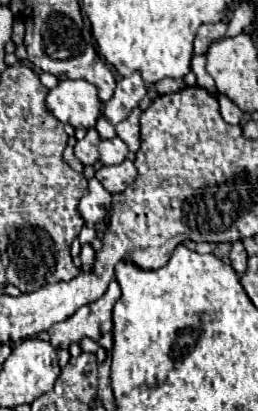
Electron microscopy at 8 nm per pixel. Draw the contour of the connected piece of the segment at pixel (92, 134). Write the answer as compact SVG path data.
M88 129L86 137L80 139L74 147L76 157L84 163L84 165L94 165L98 161L98 143L100 143L100 135L96 129Z

